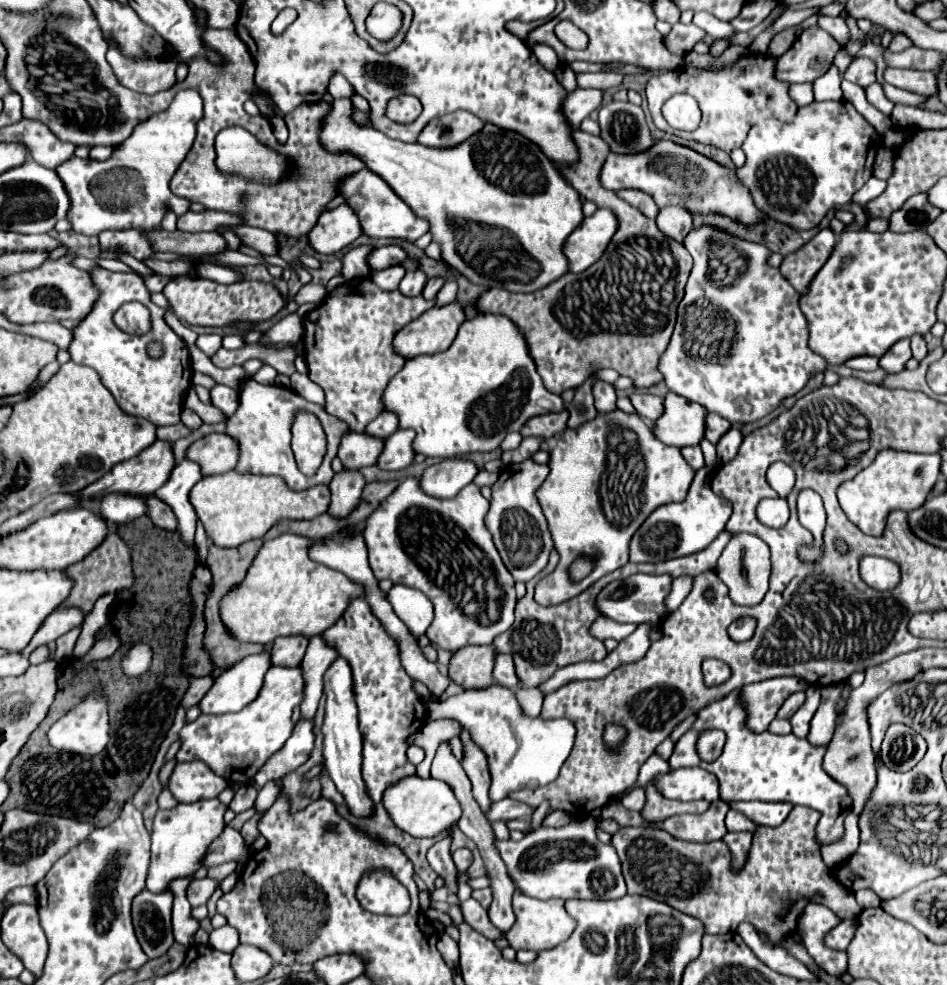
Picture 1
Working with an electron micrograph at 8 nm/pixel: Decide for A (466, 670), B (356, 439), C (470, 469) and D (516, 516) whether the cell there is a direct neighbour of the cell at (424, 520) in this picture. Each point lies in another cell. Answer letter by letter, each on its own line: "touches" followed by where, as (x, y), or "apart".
A: touches (472, 644)
B: apart
C: touches (439, 497)
D: touches (495, 545)

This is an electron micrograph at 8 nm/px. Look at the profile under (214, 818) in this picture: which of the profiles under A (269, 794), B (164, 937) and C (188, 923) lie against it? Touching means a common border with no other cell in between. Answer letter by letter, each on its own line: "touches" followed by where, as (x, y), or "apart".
A: apart
B: touches (154, 892)
C: touches (183, 877)

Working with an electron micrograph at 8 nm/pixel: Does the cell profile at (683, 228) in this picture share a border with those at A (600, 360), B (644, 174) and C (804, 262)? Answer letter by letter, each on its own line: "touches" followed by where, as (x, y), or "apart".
A: touches (665, 234)
B: touches (679, 204)
C: apart

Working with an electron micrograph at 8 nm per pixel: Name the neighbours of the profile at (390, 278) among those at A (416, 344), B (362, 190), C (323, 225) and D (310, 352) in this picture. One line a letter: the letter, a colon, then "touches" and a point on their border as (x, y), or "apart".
A: apart
B: apart
C: apart
D: touches (379, 286)

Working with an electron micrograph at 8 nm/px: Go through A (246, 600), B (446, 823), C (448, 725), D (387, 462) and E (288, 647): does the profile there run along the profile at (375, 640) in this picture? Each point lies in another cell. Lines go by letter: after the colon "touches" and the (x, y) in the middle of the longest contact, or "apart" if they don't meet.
A: touches (342, 614)
B: touches (395, 783)
C: touches (407, 739)
D: apart
E: apart

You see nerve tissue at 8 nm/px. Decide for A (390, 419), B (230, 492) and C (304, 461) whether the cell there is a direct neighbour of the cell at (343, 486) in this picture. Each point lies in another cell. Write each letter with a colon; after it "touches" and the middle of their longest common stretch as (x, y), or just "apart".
A: apart
B: touches (330, 497)
C: apart

